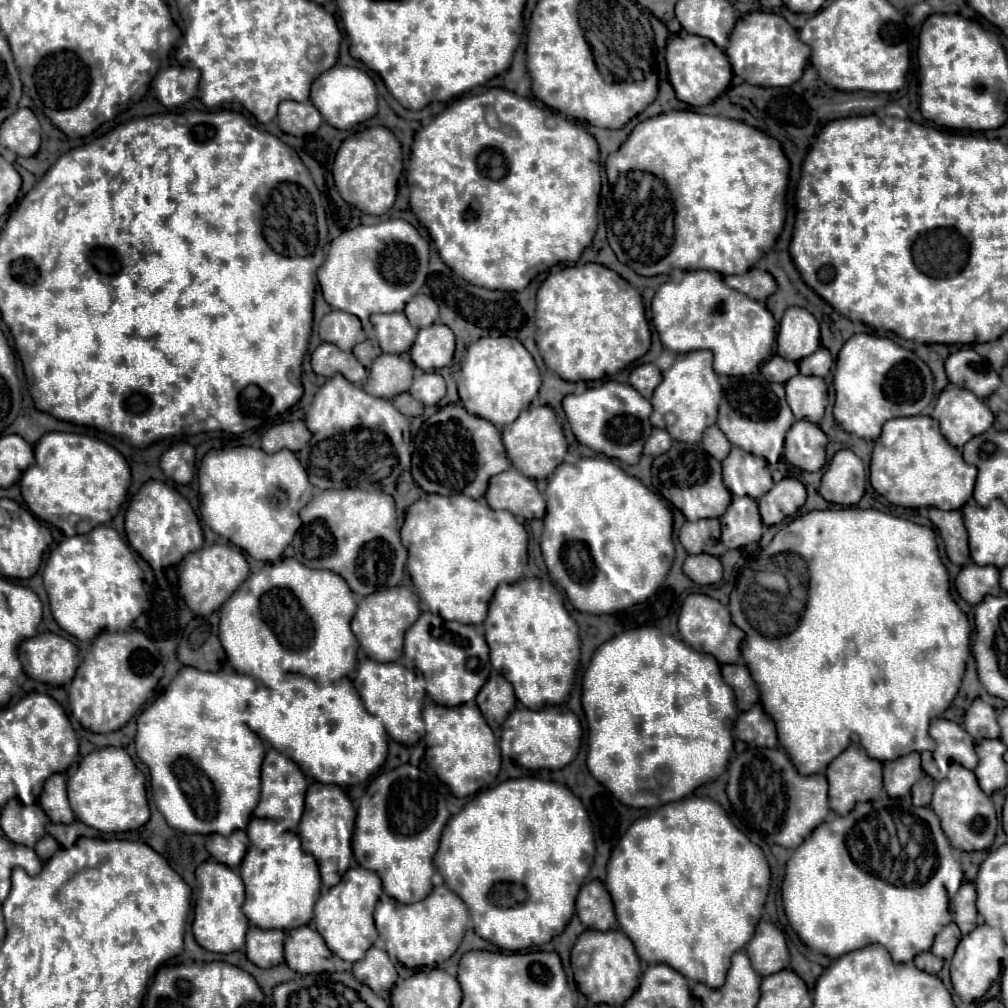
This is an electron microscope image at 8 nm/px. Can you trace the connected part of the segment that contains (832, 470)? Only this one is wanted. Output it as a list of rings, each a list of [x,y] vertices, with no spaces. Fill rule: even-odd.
[[[849,449],[837,451],[823,473],[819,493],[829,503],[857,505],[865,493],[863,461]]]

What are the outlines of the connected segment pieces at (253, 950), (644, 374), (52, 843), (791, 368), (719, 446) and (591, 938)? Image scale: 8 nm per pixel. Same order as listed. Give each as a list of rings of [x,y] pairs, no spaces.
[[[251,927],[247,931],[245,953],[251,963],[257,967],[269,969],[283,963],[283,931],[265,931]]]
[[[643,363],[637,365],[631,375],[629,375],[629,383],[645,397],[651,399],[653,389],[661,383],[661,371],[653,365],[653,363]]]
[[[45,835],[37,845],[35,845],[35,853],[39,855],[39,859],[45,863],[47,859],[51,859],[51,855],[59,849],[59,843],[51,837],[51,835]]]
[[[775,355],[775,357],[771,357],[767,363],[763,363],[763,367],[761,367],[759,371],[761,371],[761,375],[763,375],[765,379],[771,379],[771,381],[775,381],[775,383],[785,383],[787,379],[791,379],[793,375],[799,373],[797,363],[791,363],[791,361],[787,361],[787,359],[779,357],[779,355]]]
[[[717,425],[707,427],[707,431],[703,433],[703,449],[713,457],[723,461],[729,455],[731,443],[727,441],[727,437],[723,435],[723,431]]]
[[[617,929],[583,931],[571,949],[571,969],[579,991],[591,1003],[607,1003],[607,1005],[623,1005],[625,999],[631,997],[633,989],[639,985],[641,977],[641,965],[633,943],[623,931]]]

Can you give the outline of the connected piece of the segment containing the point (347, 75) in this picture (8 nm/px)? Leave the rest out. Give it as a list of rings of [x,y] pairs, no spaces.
[[[335,65],[329,71],[325,71],[323,75],[319,75],[311,87],[311,101],[319,109],[323,119],[337,129],[351,129],[353,125],[363,123],[377,113],[375,83],[365,71],[361,71],[357,67]]]

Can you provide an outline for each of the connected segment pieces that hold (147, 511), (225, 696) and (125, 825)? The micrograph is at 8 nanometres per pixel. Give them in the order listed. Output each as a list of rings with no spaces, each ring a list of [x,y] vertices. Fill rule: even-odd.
[[[147,481],[131,499],[125,513],[125,535],[129,545],[157,573],[177,565],[187,553],[197,551],[203,545],[203,531],[189,501],[179,491],[161,481]]]
[[[183,667],[169,687],[139,715],[135,735],[137,755],[149,767],[153,801],[171,827],[183,833],[201,835],[231,835],[231,831],[247,827],[255,803],[259,801],[259,775],[265,745],[259,735],[245,725],[243,713],[255,695],[255,692],[251,695],[251,691],[259,687],[266,686],[257,687],[257,681],[251,675],[233,671],[209,673],[195,667]]]
[[[103,747],[83,757],[77,773],[67,781],[67,793],[75,819],[99,831],[129,831],[149,821],[145,775],[125,749]]]

